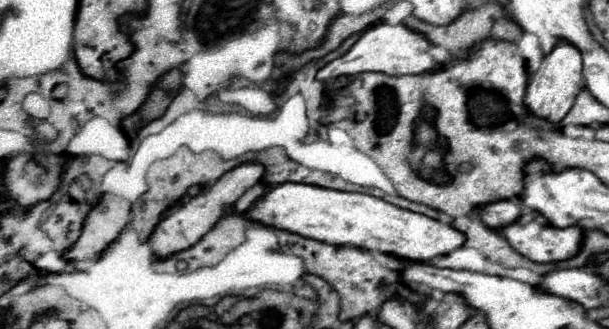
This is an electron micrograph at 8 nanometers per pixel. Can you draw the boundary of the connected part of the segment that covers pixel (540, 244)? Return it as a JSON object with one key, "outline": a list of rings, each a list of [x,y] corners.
{"outline":[[[537,212],[519,216],[513,224],[503,226],[501,232],[519,254],[523,254],[525,258],[529,258],[533,262],[557,262],[557,260],[571,258],[573,254],[577,254],[577,242],[581,242],[579,226],[555,228],[555,226],[549,226],[549,222],[545,222],[545,218],[541,218],[541,214],[537,214]]]}

